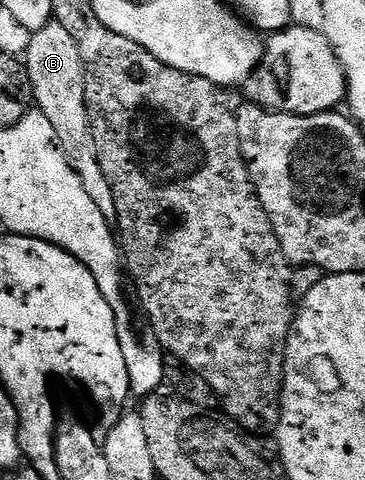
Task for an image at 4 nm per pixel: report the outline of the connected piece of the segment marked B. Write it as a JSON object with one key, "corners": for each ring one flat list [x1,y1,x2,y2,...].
{"corners":[[54,19,45,27,34,30,25,54,25,64,31,95,37,111,49,119,53,131,57,131,59,150,65,155,69,167,77,171,89,199,97,203,101,215,109,222,117,219,117,207,113,203,113,187,101,171,101,159,97,159,97,143,93,139,89,111,85,103,85,75,81,63,81,51,77,51,77,39]]}

